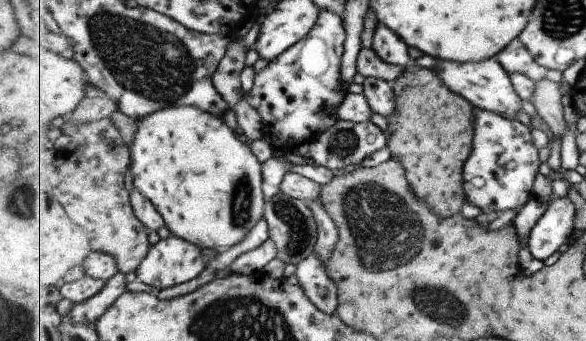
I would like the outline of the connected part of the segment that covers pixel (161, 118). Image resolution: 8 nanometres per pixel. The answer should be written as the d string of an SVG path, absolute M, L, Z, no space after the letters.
M176 106L170 107L141 121L138 121L138 132L132 143L133 165L132 174L136 189L140 189L154 204L158 207L160 214L164 216L167 226L174 235L186 239L188 242L201 246L203 249L209 248L211 251L230 250L239 244L242 244L248 238L248 235L260 224L265 217L265 206L268 204L264 195L264 176L262 176L262 161L253 151L253 147L240 140L235 130L232 130L224 119L218 118L209 112L203 111L198 107Z

